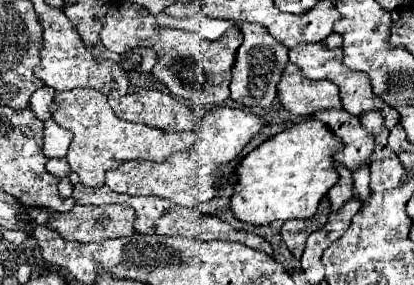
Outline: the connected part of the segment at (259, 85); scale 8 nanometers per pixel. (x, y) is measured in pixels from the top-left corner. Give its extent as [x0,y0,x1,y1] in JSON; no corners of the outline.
[230,23,288,111]

